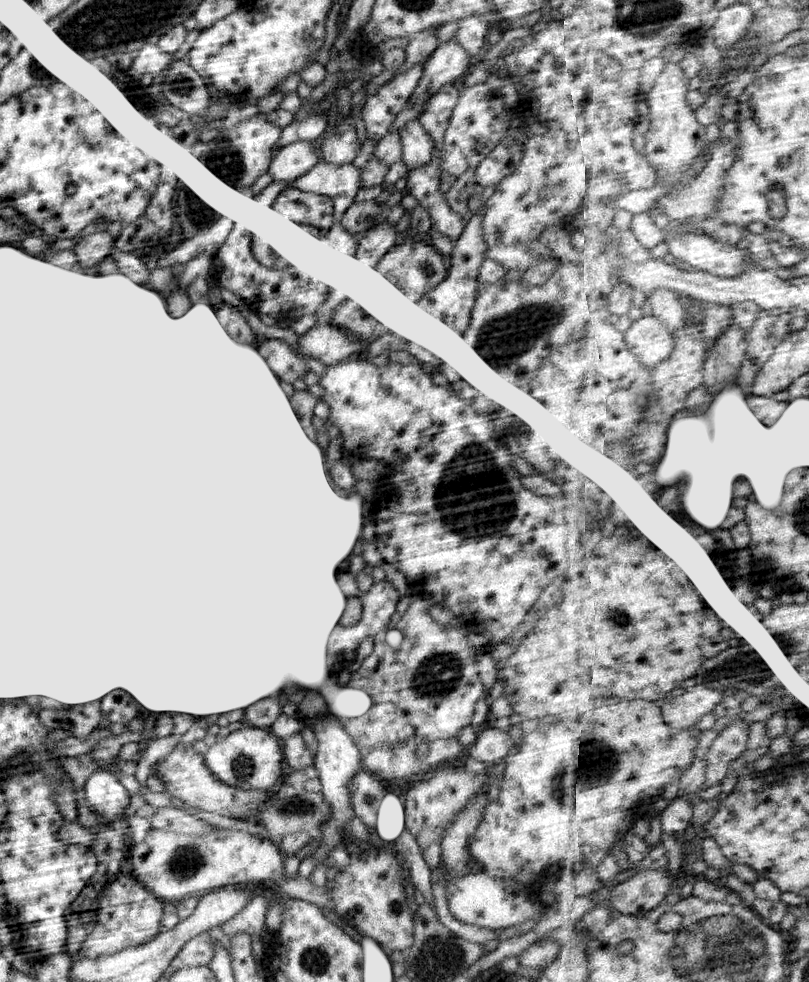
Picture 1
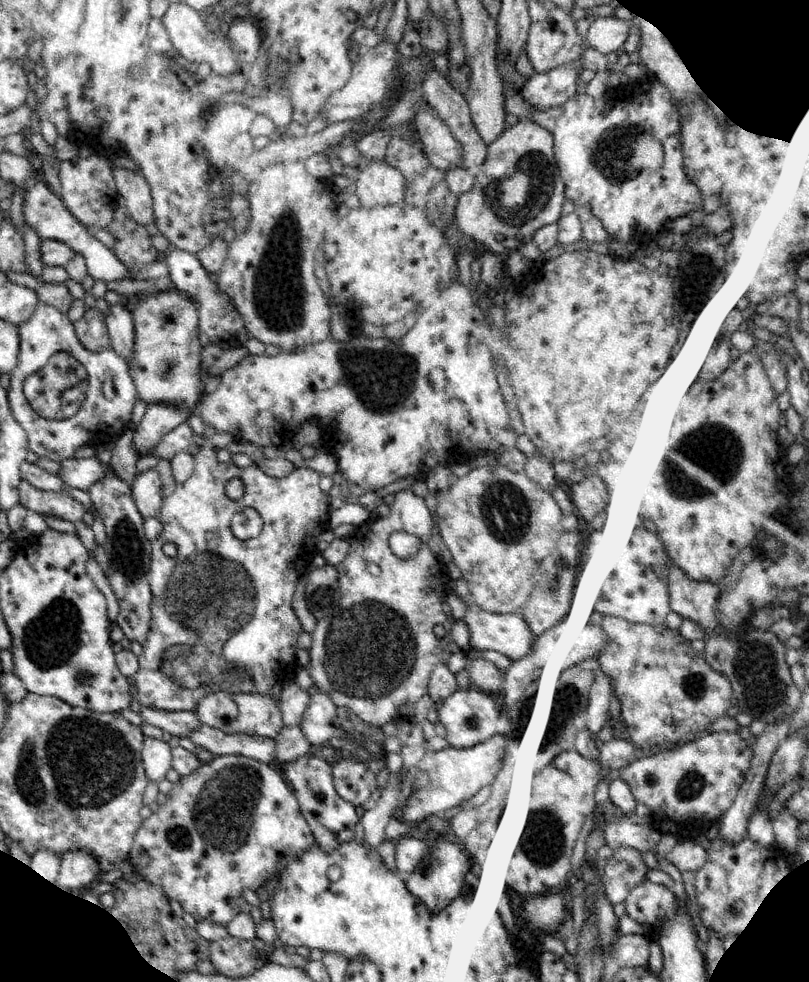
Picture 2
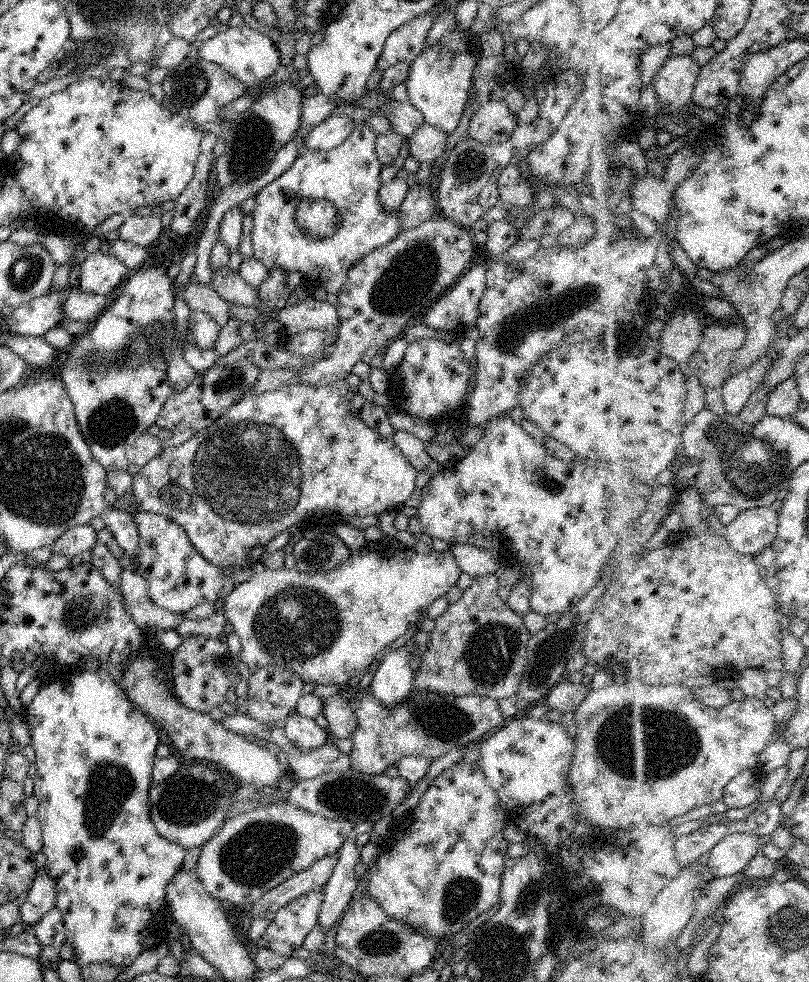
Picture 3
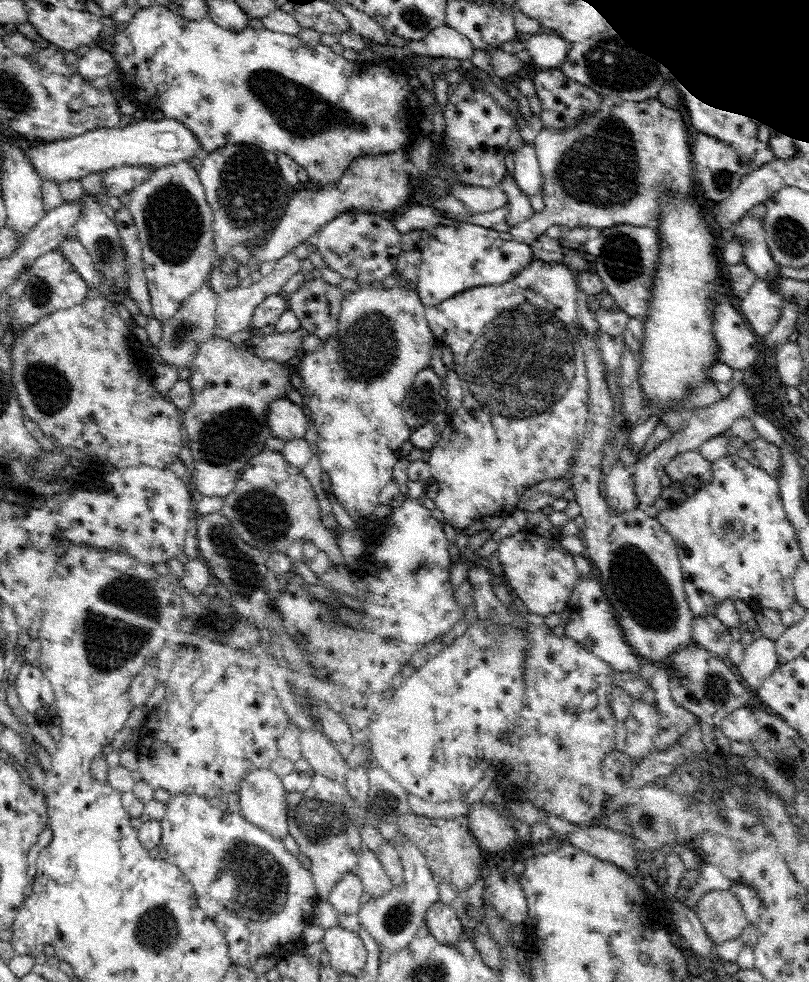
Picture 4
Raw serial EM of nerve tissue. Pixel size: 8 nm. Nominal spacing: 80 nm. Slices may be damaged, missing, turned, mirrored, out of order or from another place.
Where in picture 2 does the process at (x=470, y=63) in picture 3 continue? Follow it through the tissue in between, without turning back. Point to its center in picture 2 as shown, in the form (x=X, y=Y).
(x=43, y=212)

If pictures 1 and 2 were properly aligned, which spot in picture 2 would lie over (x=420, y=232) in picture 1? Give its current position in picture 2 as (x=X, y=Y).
(x=140, y=301)

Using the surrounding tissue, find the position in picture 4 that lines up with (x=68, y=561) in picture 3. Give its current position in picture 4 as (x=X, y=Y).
(x=515, y=163)

